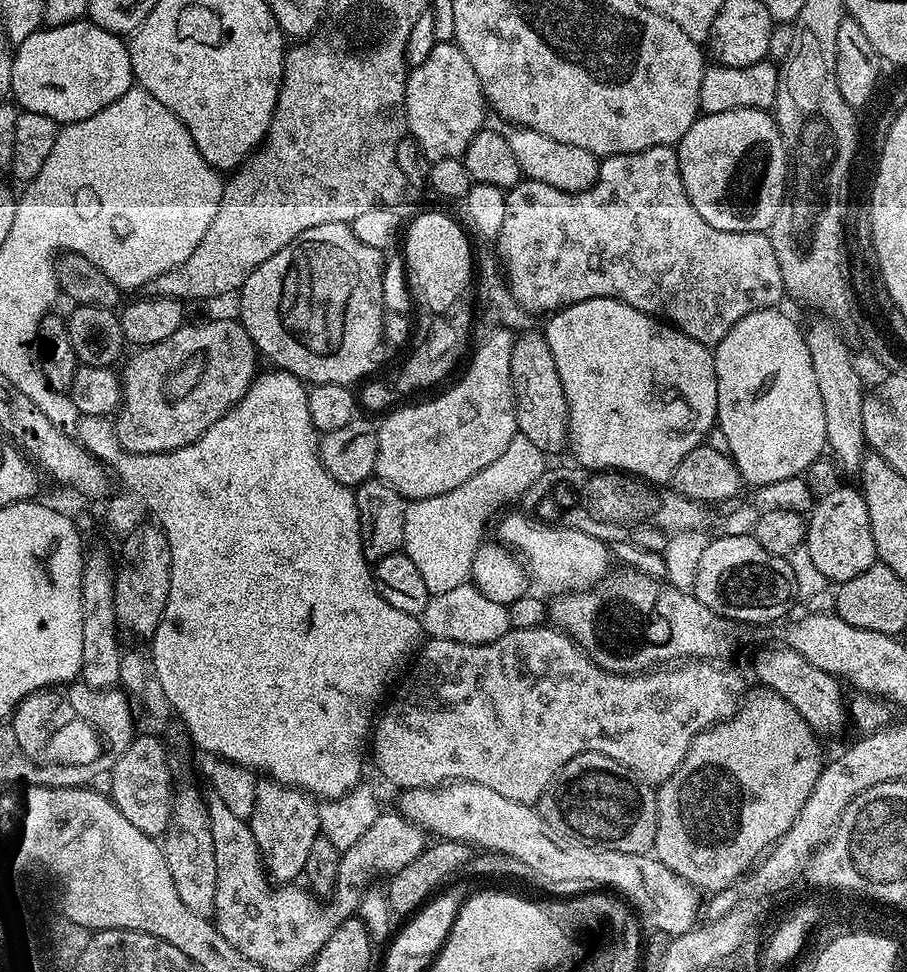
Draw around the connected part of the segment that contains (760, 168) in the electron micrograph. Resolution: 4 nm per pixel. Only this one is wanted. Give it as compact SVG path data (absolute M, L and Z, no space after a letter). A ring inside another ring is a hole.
M762 108L701 115L676 148L694 210L719 232L768 232L788 187L788 159L775 119Z

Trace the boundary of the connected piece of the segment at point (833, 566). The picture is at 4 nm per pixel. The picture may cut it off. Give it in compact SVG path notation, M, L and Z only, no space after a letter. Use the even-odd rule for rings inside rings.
M838 487L813 503L807 522L806 547L811 561L818 566L828 582L858 578L862 570L870 570L870 566L877 563L874 534L870 534L870 514L863 491Z

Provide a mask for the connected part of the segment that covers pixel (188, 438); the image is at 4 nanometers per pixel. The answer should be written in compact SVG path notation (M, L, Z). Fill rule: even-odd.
M239 319L232 320L208 320L205 324L185 323L174 334L170 334L170 338L166 338L166 342L158 342L149 348L142 348L133 351L133 356L127 357L128 365L125 366L124 372L119 373L121 384L121 400L120 407L114 416L114 427L116 429L116 437L120 443L120 447L125 452L133 452L141 456L142 454L154 454L155 452L173 452L182 446L190 446L198 438L202 438L202 434L206 434L206 430L210 430L210 426L214 426L214 422L221 420L223 416L230 411L232 407L246 394L246 390L250 390L252 381L258 375L258 367L256 368L256 360L258 361L258 353L254 342L250 338L250 334L246 334L243 324Z

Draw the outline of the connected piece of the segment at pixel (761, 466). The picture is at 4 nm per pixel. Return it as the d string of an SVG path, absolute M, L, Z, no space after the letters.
M779 307L759 308L756 312L746 314L738 322L734 322L732 329L722 338L722 342L714 345L712 357L714 358L714 370L718 378L718 410L716 411L716 423L720 426L723 434L730 444L728 455L738 466L740 479L745 485L764 484L779 482L783 479L794 479L804 474L809 466L816 460L821 459L826 448L826 414L822 414L822 394L818 394L818 382L814 378L814 366L810 363L810 350L806 350L806 338L804 328L796 325L786 313L780 312Z

